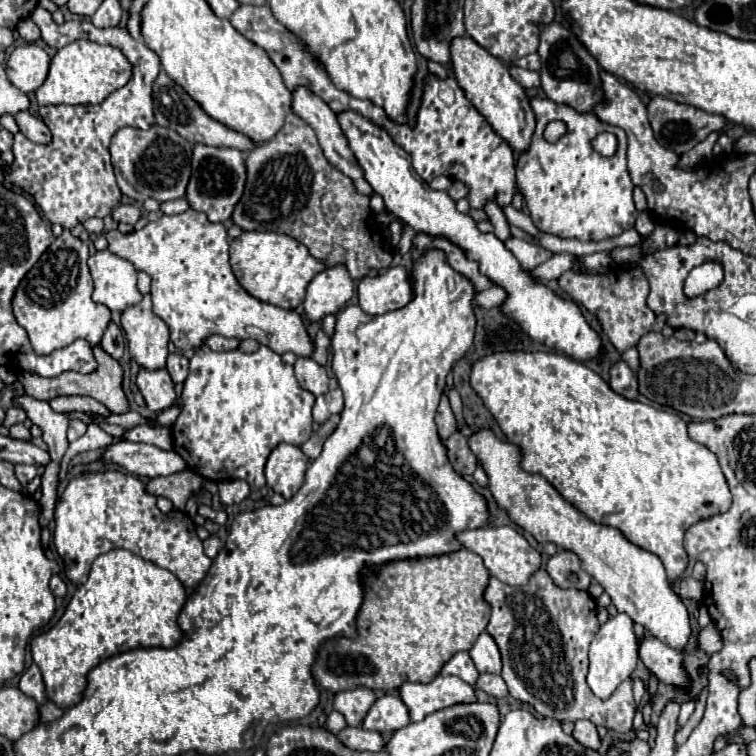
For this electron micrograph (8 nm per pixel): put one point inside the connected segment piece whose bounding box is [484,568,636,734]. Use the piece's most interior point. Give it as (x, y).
(543, 632)

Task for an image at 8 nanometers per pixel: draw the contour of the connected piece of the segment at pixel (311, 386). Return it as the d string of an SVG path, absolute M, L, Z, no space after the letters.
M298 358L296 364L294 364L294 372L296 372L298 384L304 390L312 392L314 396L328 392L328 374L312 358Z

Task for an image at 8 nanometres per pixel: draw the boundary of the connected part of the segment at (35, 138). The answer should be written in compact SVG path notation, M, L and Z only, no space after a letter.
M18 112L18 114L16 114L16 122L18 122L18 126L20 126L20 132L22 132L28 140L32 140L32 142L36 142L36 144L50 144L52 134L50 134L48 126L46 126L42 120L38 120L36 116L32 116L30 112Z

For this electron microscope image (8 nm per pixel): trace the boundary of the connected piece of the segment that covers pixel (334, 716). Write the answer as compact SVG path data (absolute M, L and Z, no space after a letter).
M333 711L328 715L326 722L324 723L324 728L328 729L330 732L337 734L342 728L347 726L344 716L338 711Z

